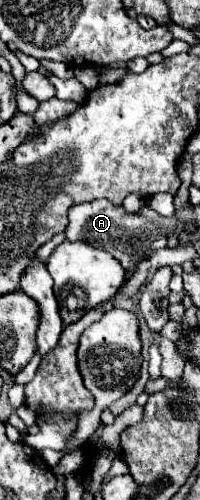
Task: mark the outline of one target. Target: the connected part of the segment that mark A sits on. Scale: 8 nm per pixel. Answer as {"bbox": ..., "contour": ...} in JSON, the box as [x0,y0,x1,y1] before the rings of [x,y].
{"bbox":[64,198,168,270],"contour":[[[104,198],[72,206],[68,218],[70,224],[64,232],[68,240],[84,240],[90,246],[98,246],[100,250],[110,252],[126,270],[150,258],[158,248],[166,248],[168,242],[168,232],[164,228],[156,226],[142,214],[128,214],[122,206],[114,206]]]}

